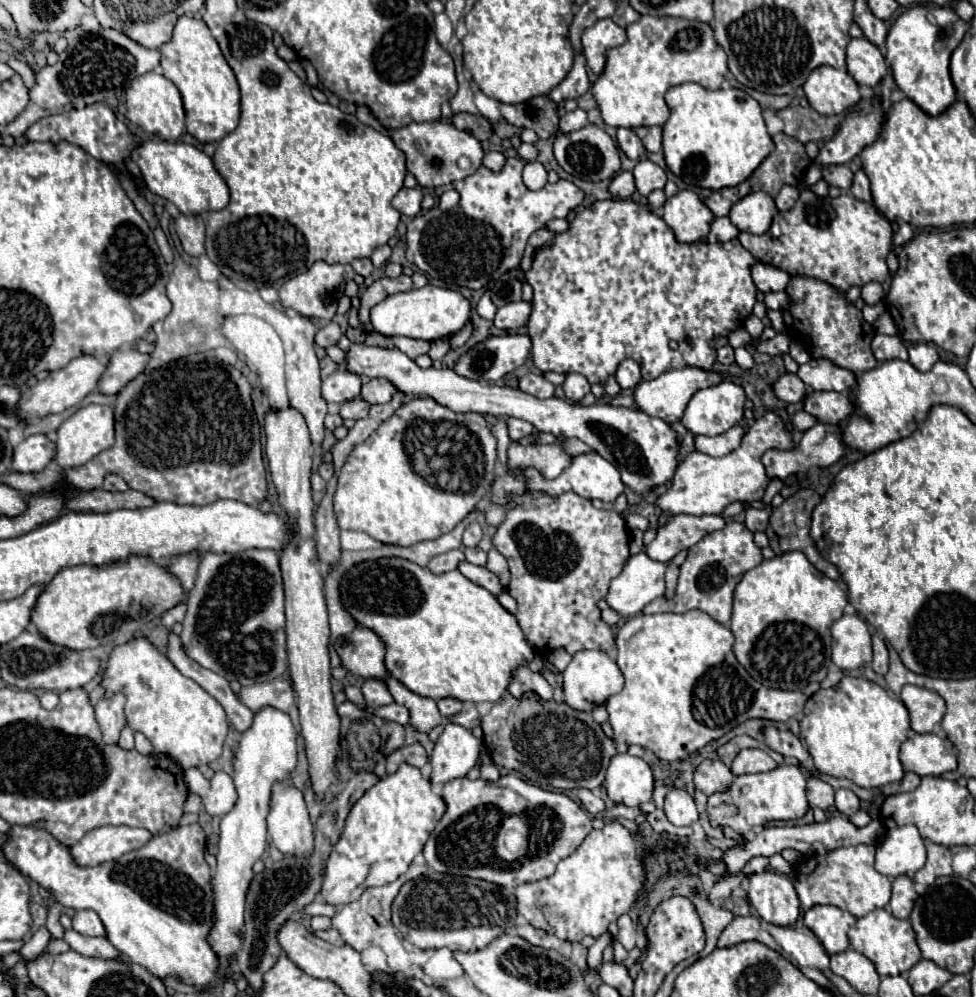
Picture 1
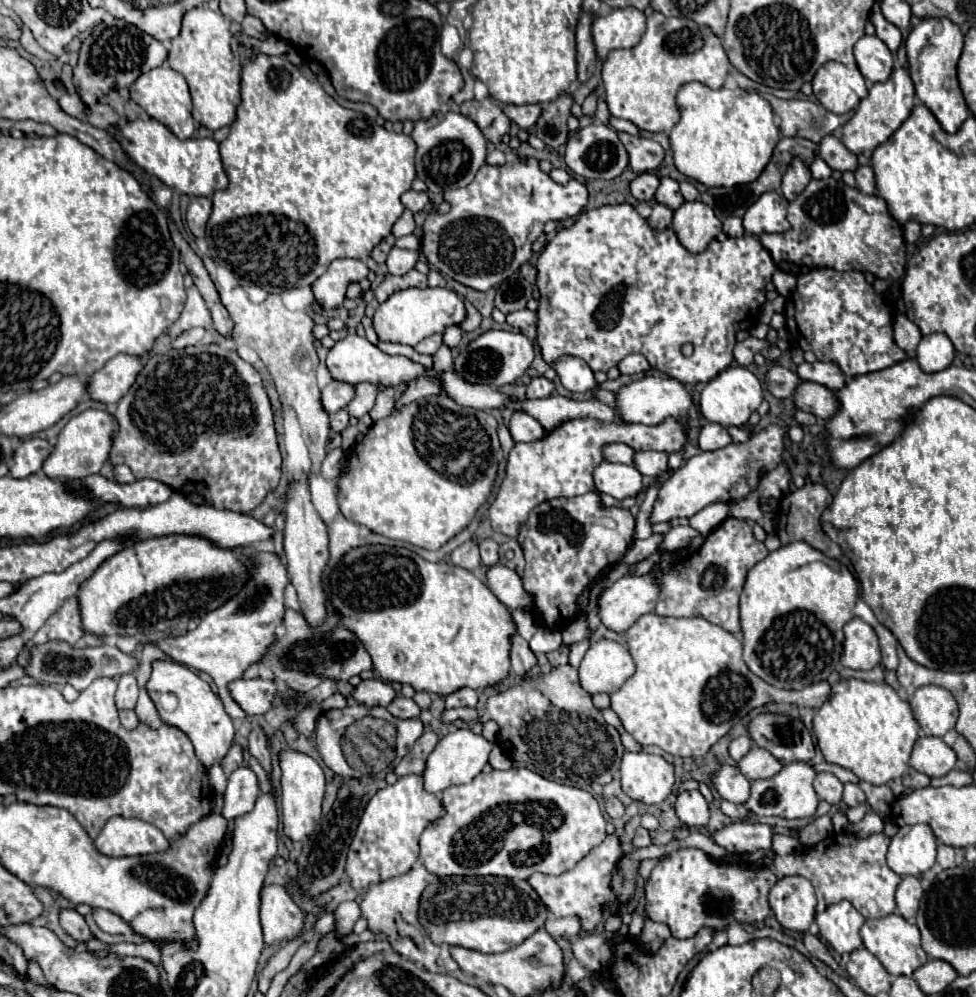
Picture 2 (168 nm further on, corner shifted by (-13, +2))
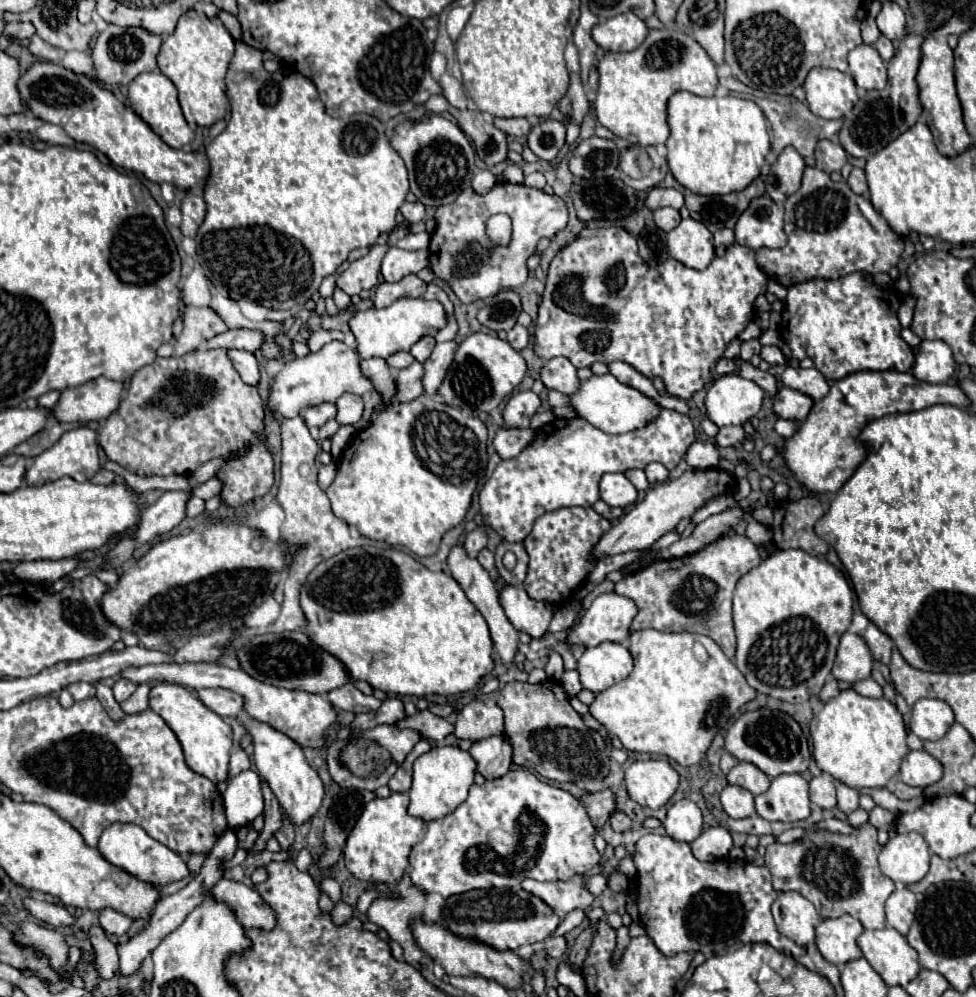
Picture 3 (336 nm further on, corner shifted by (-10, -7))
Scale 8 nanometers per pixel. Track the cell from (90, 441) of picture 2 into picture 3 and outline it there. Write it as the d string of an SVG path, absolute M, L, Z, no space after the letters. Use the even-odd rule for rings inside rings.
M85 425L71 429L61 435L61 439L41 455L37 455L25 475L27 485L39 485L39 481L55 481L59 477L71 477L79 483L91 481L91 477L99 471L99 445L97 445L97 433Z

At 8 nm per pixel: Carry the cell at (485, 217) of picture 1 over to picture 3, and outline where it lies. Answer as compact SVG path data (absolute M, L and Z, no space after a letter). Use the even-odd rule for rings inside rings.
M495 183L493 189L485 195L479 195L473 191L473 187L467 187L459 193L459 197L449 203L441 205L435 211L435 221L437 227L431 235L431 245L429 245L429 267L435 273L435 277L443 279L449 283L453 293L463 301L463 303L473 303L479 299L487 299L501 289L515 289L527 281L527 257L535 251L535 245L541 237L551 237L557 235L561 229L565 229L569 219L569 209L567 203L557 197L557 195L547 195L541 189L527 187L527 185L513 185L513 183ZM495 213L507 213L513 221L513 233L509 245L493 245L493 241L487 235L485 223L491 215Z

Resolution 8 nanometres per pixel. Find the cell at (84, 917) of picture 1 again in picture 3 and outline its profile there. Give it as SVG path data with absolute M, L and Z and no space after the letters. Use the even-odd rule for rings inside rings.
M103 909L103 911L99 913L99 925L101 925L101 929L103 929L107 935L123 937L123 935L129 931L131 923L133 923L133 921L131 921L129 917L125 917L125 915L121 915L121 913L113 911L113 909Z

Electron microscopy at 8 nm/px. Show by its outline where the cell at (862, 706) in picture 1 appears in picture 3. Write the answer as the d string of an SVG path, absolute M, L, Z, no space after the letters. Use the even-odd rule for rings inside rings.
M853 689L841 691L809 723L813 757L823 773L853 787L885 787L909 753L907 731L901 713L887 699L863 697Z

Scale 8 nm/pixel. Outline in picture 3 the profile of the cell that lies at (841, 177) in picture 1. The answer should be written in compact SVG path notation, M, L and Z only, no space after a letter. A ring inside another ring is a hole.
M823 139L817 143L815 147L815 159L817 159L817 167L825 173L833 173L833 171L841 171L841 167L847 163L847 153L843 151L841 145Z

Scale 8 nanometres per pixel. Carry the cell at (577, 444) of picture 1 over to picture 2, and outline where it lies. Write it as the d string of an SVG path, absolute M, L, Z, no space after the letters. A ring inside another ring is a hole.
M608 444L608 446L604 446L604 456L606 456L608 462L634 464L634 450L626 444Z

